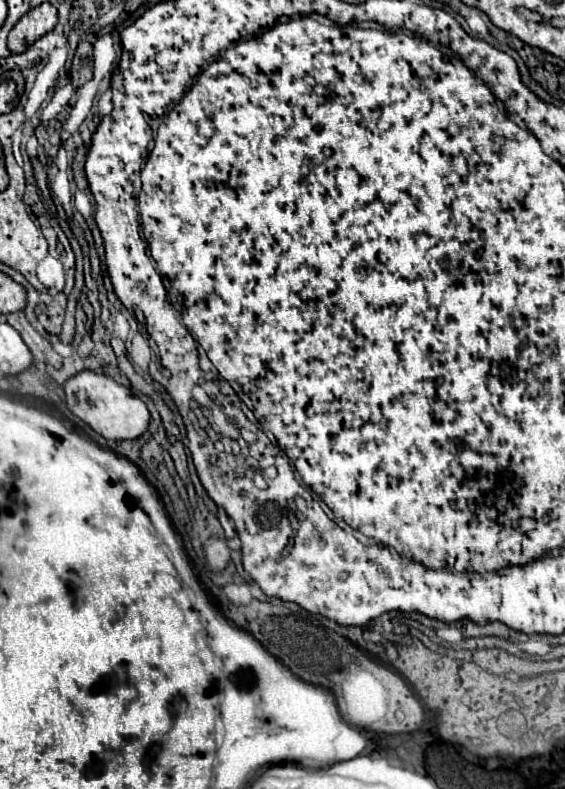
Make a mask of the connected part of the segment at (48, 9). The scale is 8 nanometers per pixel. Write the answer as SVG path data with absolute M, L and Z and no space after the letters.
M51 3L37 5L29 13L25 13L19 23L11 29L7 47L11 53L23 53L37 39L53 31L57 25L57 9Z

